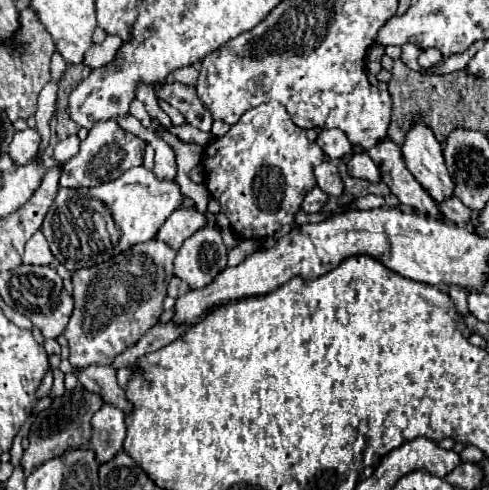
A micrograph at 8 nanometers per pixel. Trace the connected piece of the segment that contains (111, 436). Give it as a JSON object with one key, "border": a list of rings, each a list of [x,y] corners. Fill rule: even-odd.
{"border":[[[104,404],[92,418],[92,440],[90,448],[94,450],[98,462],[110,462],[114,454],[122,450],[126,438],[126,416],[122,410]]]}

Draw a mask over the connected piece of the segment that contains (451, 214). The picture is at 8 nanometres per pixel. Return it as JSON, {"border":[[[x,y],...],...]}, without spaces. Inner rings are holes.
{"border":[[[452,196],[448,202],[440,204],[440,212],[442,212],[448,220],[452,220],[452,222],[456,222],[456,224],[468,224],[468,222],[470,222],[470,216],[472,216],[472,210],[470,210],[468,206],[464,206],[462,200],[456,198],[456,196]]]}

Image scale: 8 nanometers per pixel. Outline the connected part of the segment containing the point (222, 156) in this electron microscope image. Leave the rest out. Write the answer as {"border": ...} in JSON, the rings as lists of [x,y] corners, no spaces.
{"border":[[[266,102],[250,108],[222,138],[214,138],[206,146],[206,188],[220,202],[240,239],[272,237],[280,226],[294,222],[304,194],[316,186],[312,170],[322,160],[322,148],[306,138],[306,132],[290,120],[286,108],[278,102]]]}

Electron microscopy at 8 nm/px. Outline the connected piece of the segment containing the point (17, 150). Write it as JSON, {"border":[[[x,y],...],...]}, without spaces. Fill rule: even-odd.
{"border":[[[26,128],[22,132],[16,132],[14,134],[14,140],[10,144],[10,150],[8,154],[12,156],[12,160],[16,164],[28,164],[36,154],[38,154],[38,148],[40,148],[40,134],[38,130],[32,130],[32,128]]]}

